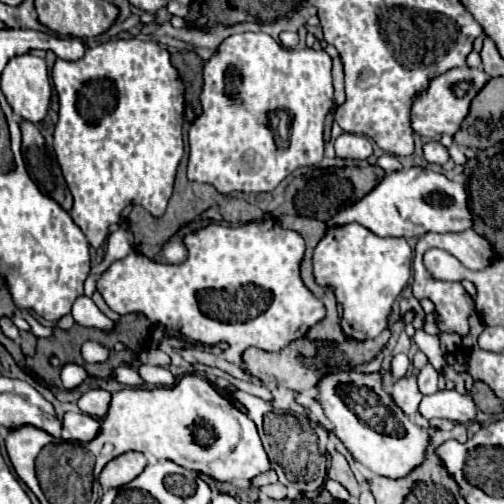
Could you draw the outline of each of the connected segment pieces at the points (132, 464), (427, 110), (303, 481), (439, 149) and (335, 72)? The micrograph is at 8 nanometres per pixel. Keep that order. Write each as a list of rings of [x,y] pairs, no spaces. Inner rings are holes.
[[[128,451],[124,455],[112,459],[110,463],[106,463],[98,481],[100,481],[102,489],[122,487],[122,485],[130,483],[134,477],[138,477],[144,471],[144,467],[146,467],[146,457],[142,453]]]
[[[458,67],[450,69],[444,75],[436,77],[430,81],[430,87],[416,97],[412,105],[412,127],[414,131],[446,131],[454,135],[462,121],[468,115],[472,99],[482,91],[482,87],[488,83],[488,77],[484,77],[482,69],[472,69],[472,67]]]
[[[222,389],[222,391],[246,407],[248,417],[258,427],[258,433],[262,437],[264,449],[268,451],[270,463],[284,485],[294,487],[300,493],[306,493],[306,491],[316,491],[324,483],[324,479],[326,479],[326,441],[328,441],[328,431],[324,431],[324,427],[312,425],[308,421],[308,417],[304,415],[304,411],[300,411],[300,409],[280,411],[272,403],[258,399],[250,393],[230,391],[230,389]],[[278,431],[286,431],[286,433],[278,433]]]
[[[430,141],[424,145],[424,157],[426,157],[426,161],[436,163],[436,165],[444,165],[450,159],[448,149],[438,141]]]
[[[340,57],[332,59],[332,83],[336,105],[344,103],[344,73]]]

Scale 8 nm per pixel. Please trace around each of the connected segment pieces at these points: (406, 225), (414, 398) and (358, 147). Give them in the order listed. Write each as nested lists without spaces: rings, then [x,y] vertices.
[[[410,167],[396,173],[388,173],[374,191],[352,207],[340,211],[328,221],[328,225],[360,223],[380,237],[422,237],[424,233],[460,233],[472,227],[472,213],[468,209],[468,193],[462,183],[454,183],[442,173],[434,173],[424,167]]]
[[[402,377],[400,381],[394,383],[390,395],[394,397],[394,403],[406,413],[406,415],[414,415],[418,411],[422,393],[418,391],[416,385],[416,377]]]
[[[342,133],[336,143],[336,157],[340,159],[368,159],[372,155],[372,143],[364,135]]]

